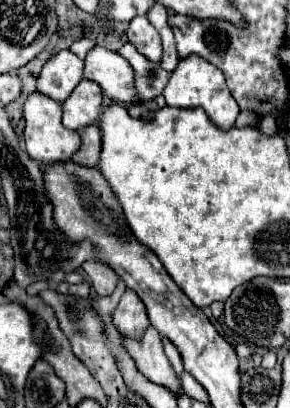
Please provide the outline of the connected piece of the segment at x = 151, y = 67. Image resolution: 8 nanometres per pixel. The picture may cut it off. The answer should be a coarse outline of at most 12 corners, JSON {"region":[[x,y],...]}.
{"region":[[130,42],[118,52],[134,68],[140,98],[154,100],[170,74]]}

